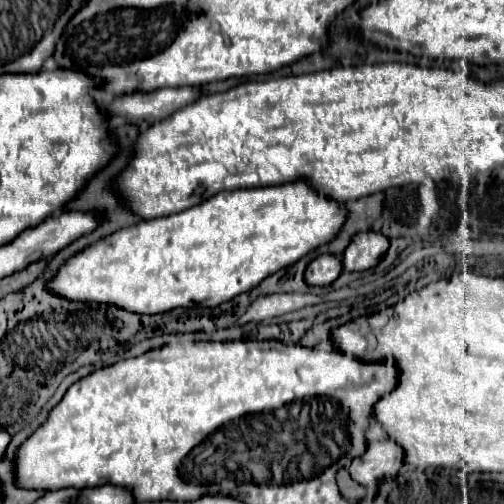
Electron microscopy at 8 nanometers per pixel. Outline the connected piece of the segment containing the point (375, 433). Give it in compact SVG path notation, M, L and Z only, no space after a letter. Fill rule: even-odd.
M373 421L371 427L367 429L367 439L369 439L367 451L351 463L349 473L361 485L377 487L377 483L381 485L383 481L395 477L395 473L399 473L399 469L405 463L403 451L377 421Z

